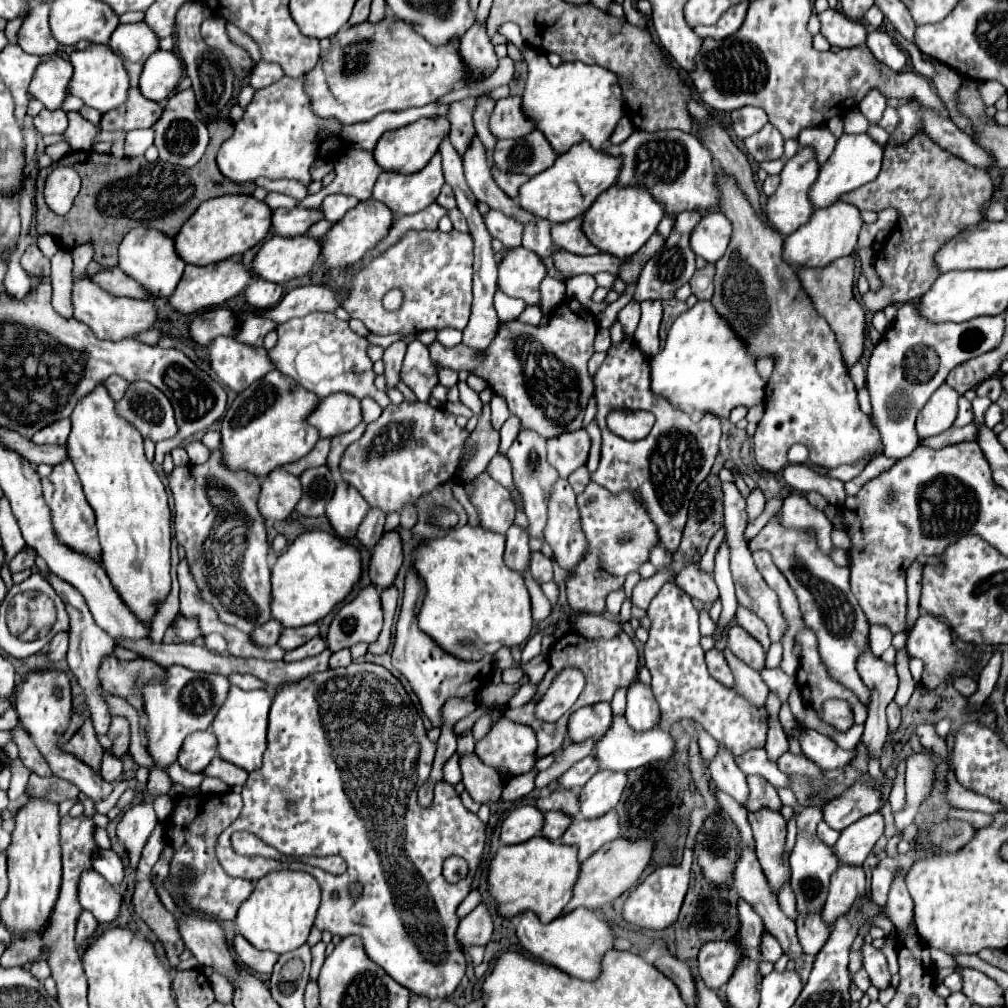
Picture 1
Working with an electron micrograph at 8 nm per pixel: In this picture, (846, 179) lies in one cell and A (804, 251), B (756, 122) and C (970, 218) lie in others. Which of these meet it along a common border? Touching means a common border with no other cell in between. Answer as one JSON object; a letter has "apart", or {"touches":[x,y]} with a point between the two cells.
{"A":{"touches":[827,206]},"B":"apart","C":{"touches":[868,182]}}

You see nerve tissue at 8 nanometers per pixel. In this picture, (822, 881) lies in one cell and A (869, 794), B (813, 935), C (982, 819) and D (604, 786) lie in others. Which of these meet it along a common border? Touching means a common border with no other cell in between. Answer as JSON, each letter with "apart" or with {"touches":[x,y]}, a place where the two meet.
{"A":{"touches":[820,812]},"B":{"touches":[808,915]},"C":"apart","D":"apart"}

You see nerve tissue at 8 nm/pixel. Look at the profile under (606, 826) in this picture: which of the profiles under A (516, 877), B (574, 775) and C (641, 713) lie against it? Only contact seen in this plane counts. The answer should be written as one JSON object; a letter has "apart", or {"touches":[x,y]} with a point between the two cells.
{"A":{"touches":[575,846]},"B":"apart","C":"apart"}

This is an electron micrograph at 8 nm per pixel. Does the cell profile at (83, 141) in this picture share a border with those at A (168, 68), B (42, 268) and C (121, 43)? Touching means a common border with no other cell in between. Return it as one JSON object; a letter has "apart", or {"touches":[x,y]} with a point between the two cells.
{"A":"apart","B":"apart","C":"apart"}

